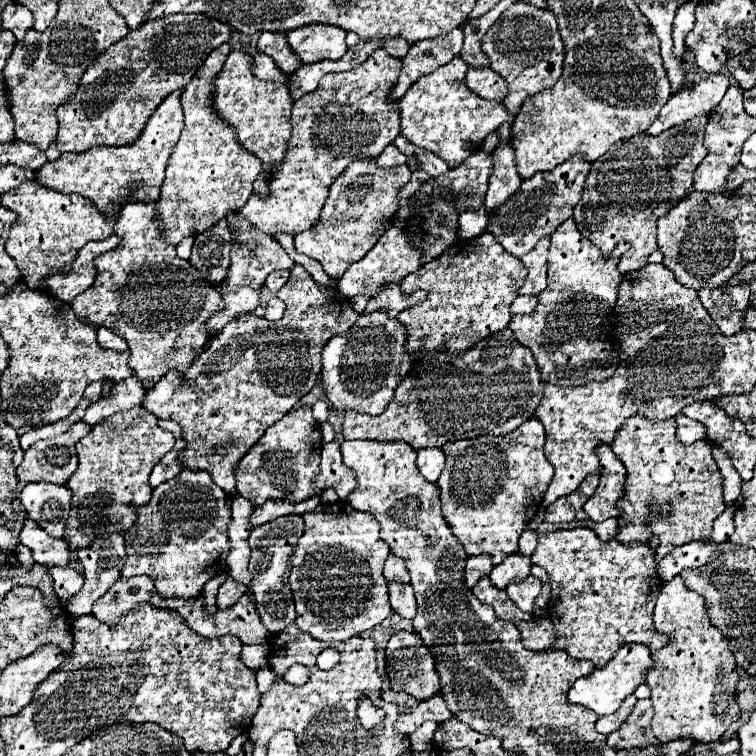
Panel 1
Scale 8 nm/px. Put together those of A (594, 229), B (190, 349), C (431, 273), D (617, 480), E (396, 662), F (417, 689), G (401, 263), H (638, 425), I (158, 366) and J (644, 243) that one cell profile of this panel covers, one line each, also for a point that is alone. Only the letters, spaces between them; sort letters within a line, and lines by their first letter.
A J
B I
C
D
E F
G
H

